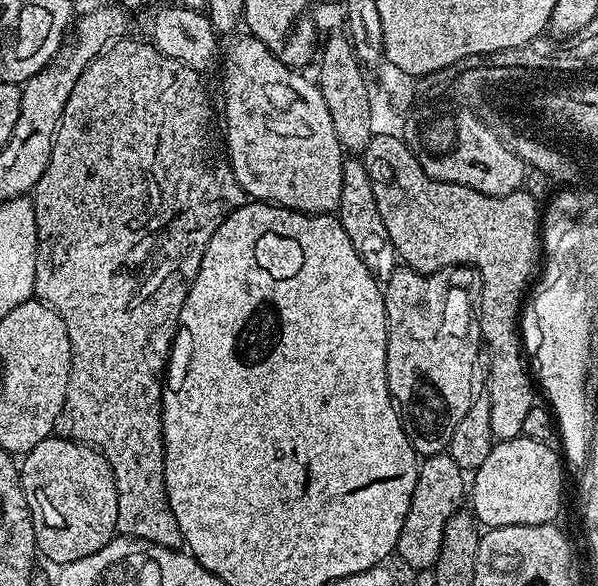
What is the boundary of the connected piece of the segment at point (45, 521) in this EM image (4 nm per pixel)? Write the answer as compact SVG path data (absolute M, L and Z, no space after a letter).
M50 435L20 458L19 472L35 527L37 548L44 560L46 557L54 561L57 567L64 567L75 559L87 559L87 555L95 555L95 551L113 540L117 533L117 480L100 449L82 445L80 441L68 441L66 437Z

